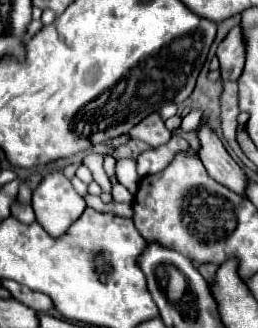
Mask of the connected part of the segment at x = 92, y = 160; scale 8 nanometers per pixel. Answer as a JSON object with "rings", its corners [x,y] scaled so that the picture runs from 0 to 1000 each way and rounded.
{"rings":[[[337,466],[329,485],[322,485],[322,497],[353,515],[360,546],[391,564],[391,576],[407,588],[430,588],[430,552],[422,552],[422,540],[399,521],[399,466]]]}

